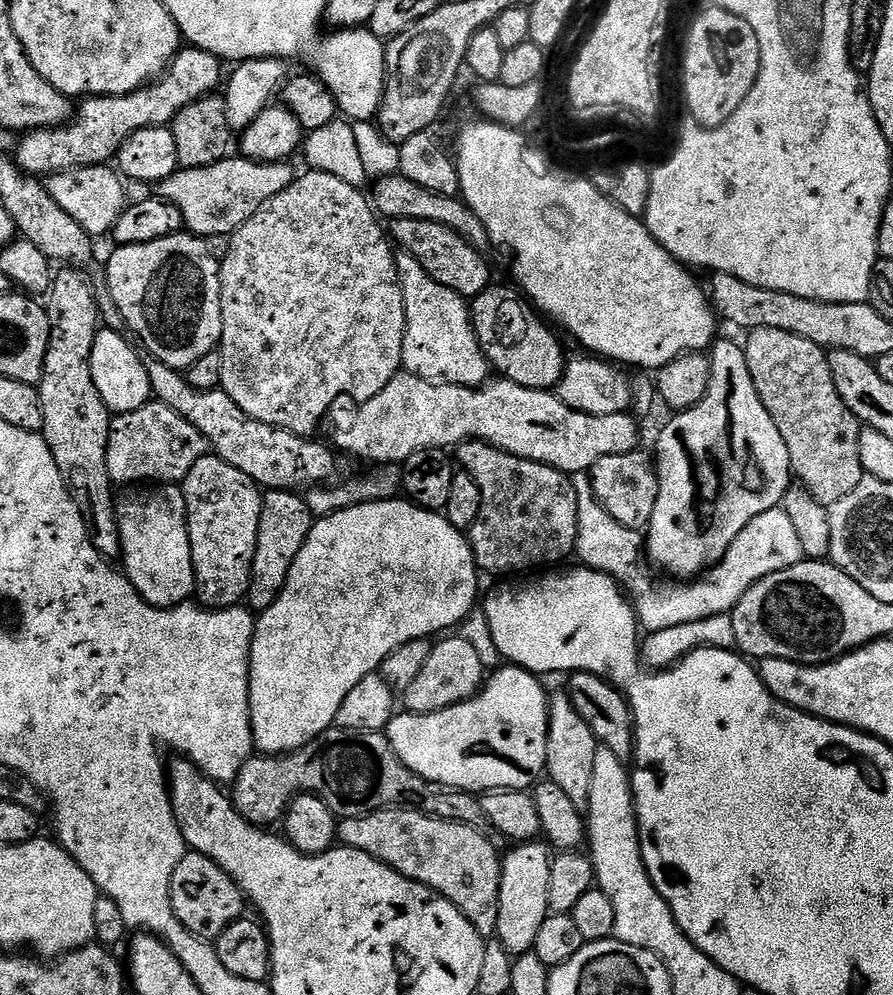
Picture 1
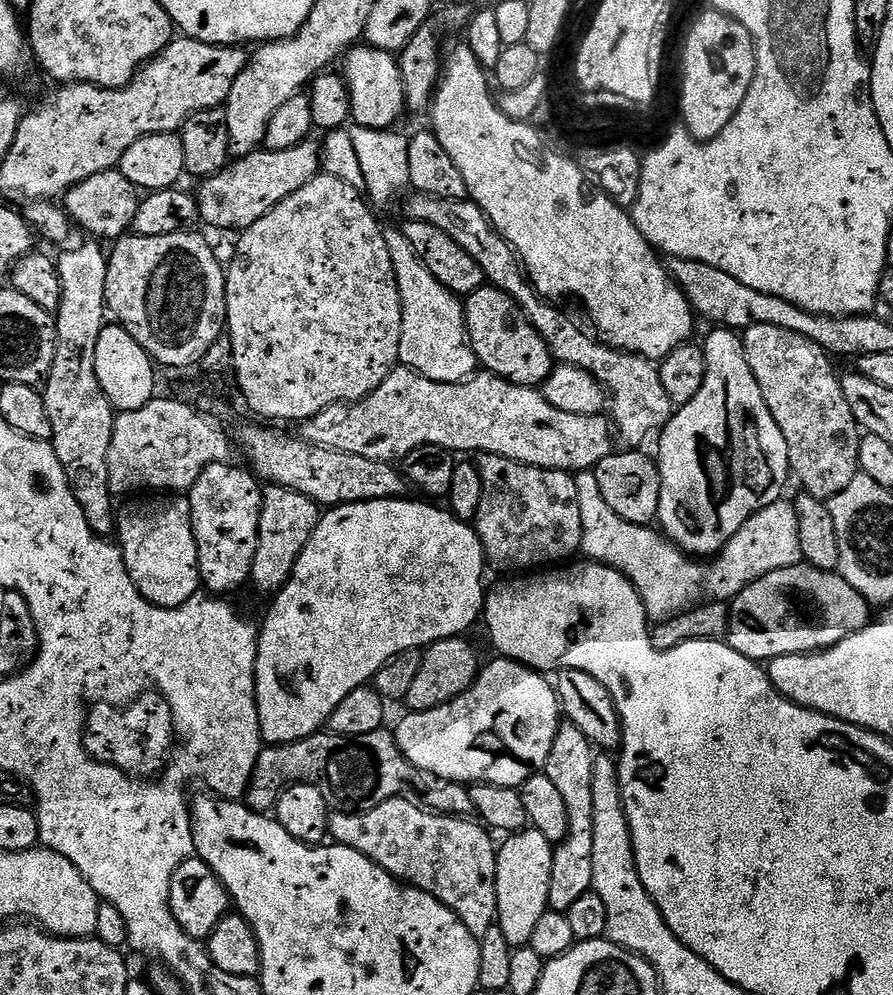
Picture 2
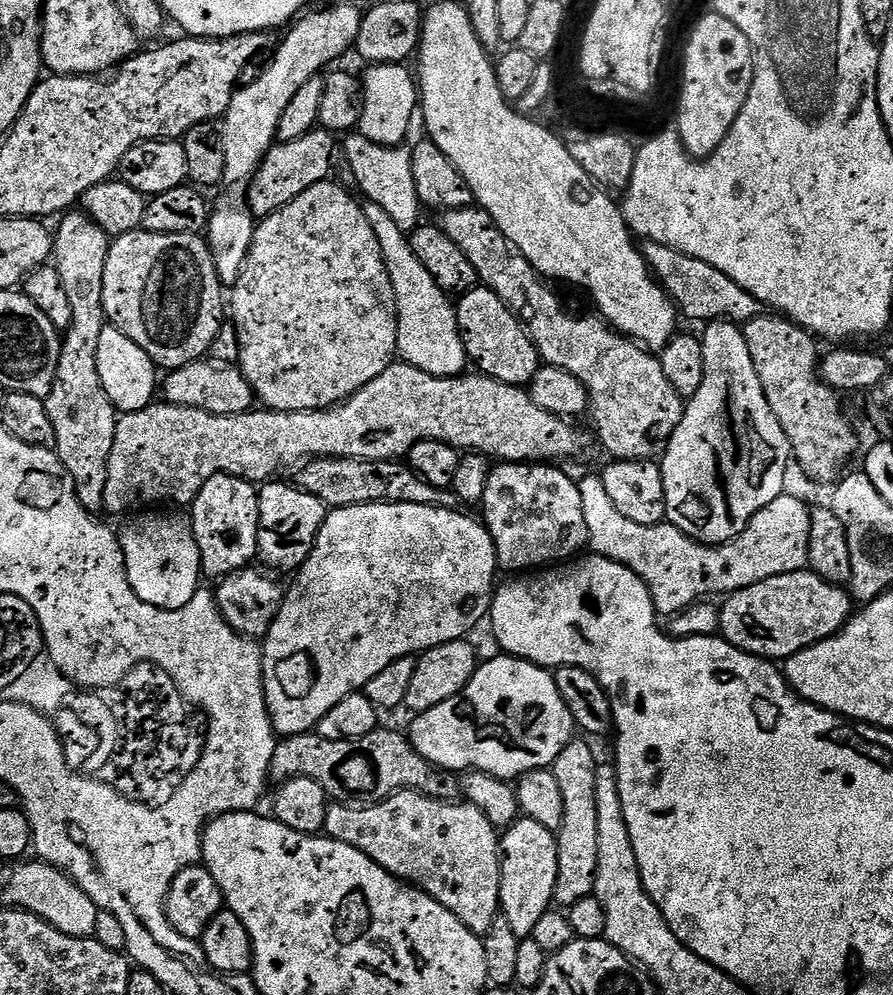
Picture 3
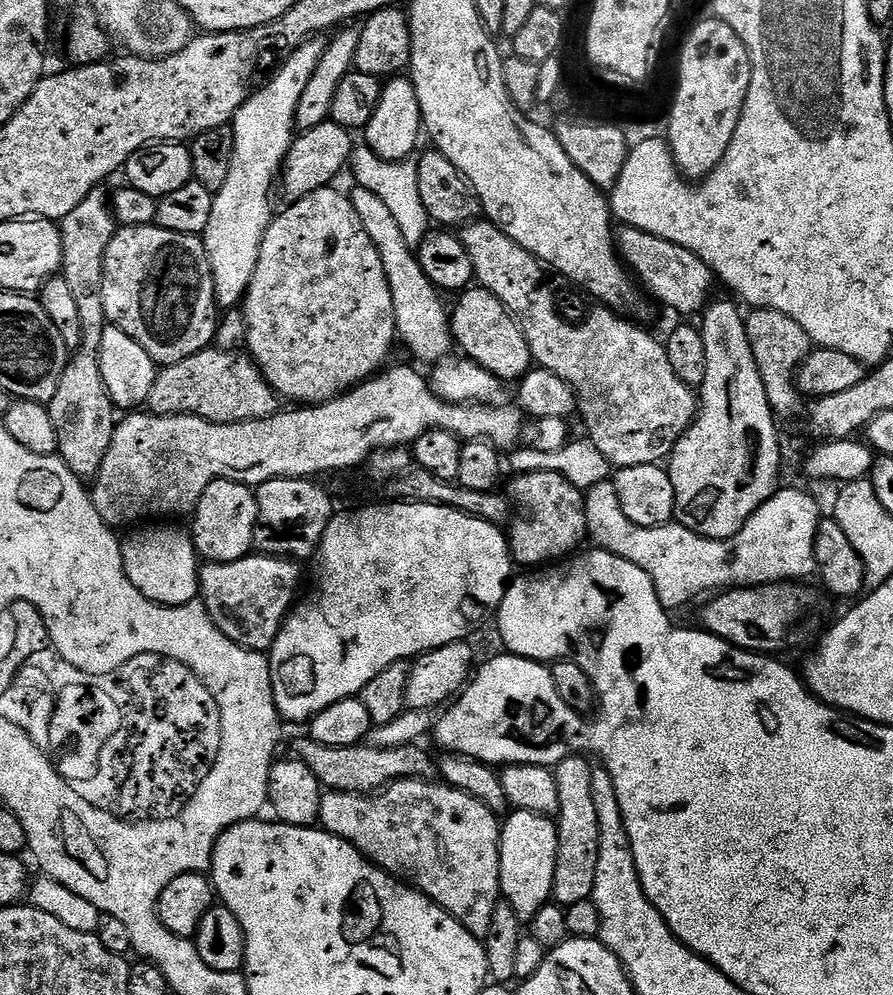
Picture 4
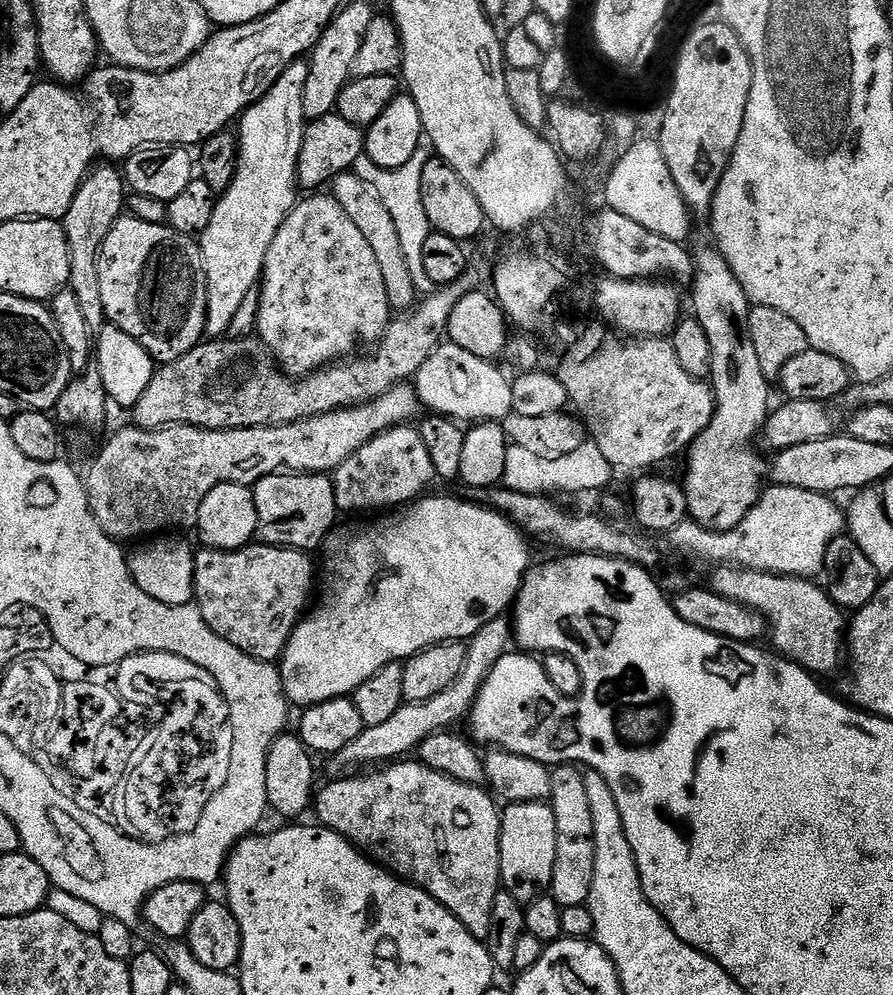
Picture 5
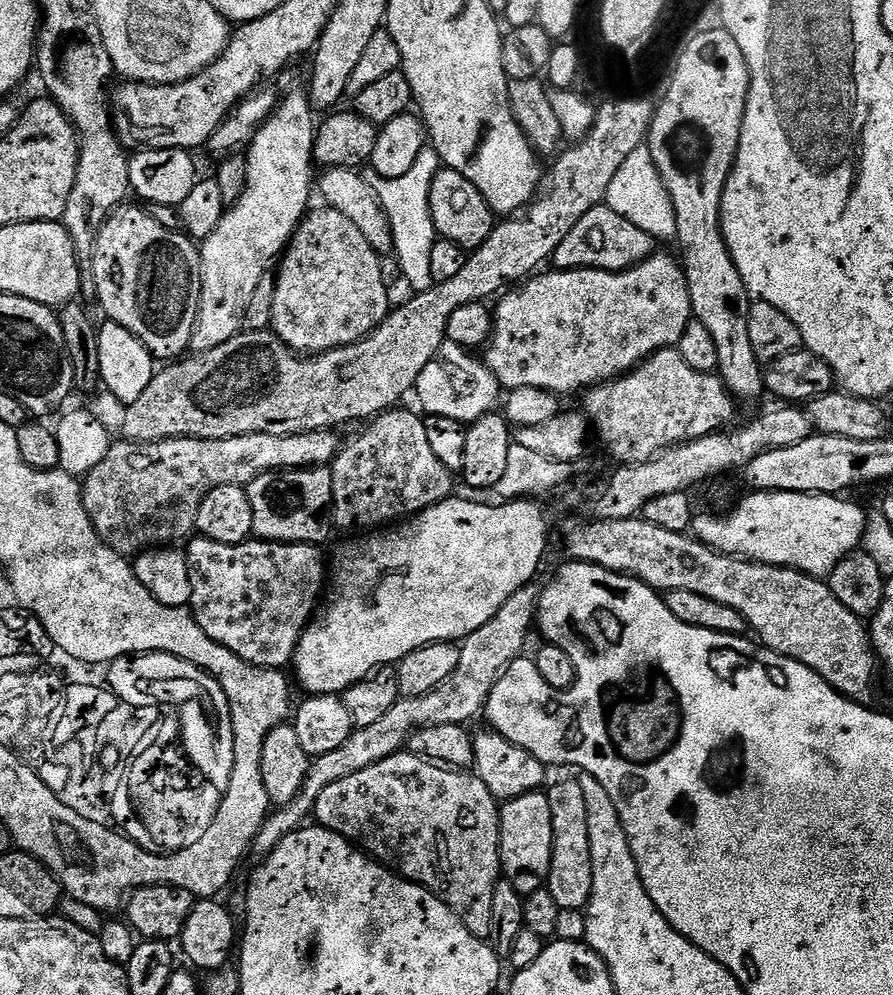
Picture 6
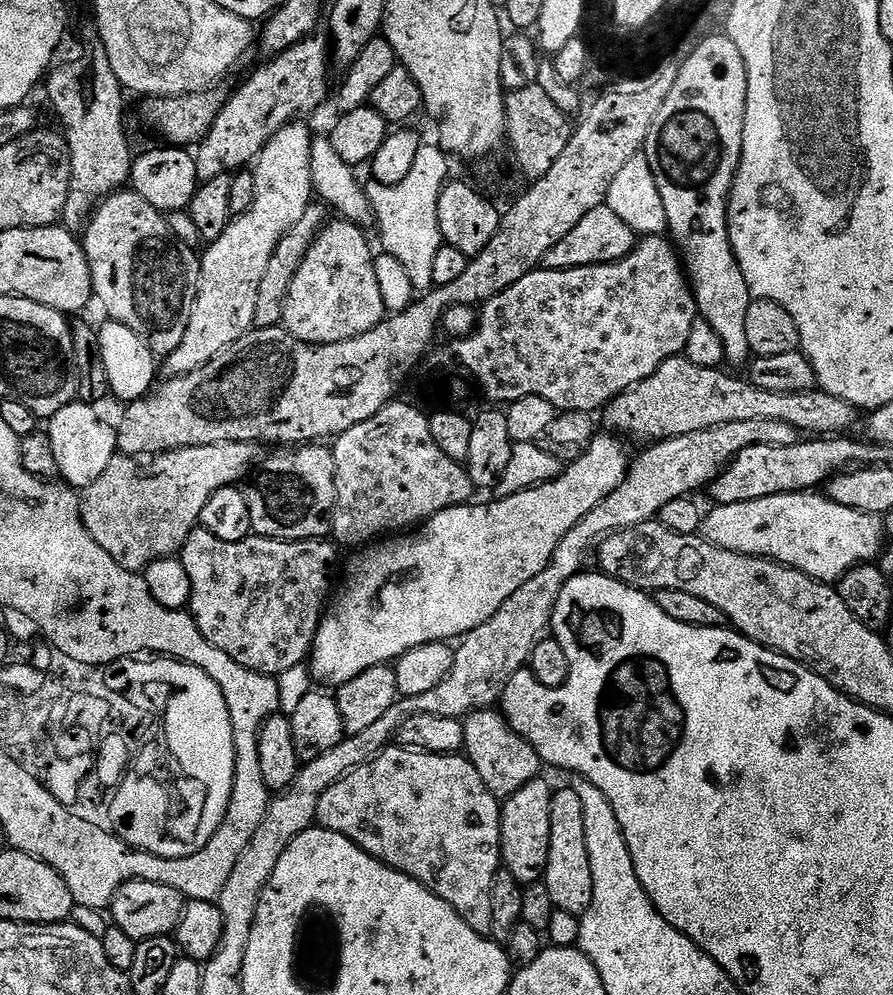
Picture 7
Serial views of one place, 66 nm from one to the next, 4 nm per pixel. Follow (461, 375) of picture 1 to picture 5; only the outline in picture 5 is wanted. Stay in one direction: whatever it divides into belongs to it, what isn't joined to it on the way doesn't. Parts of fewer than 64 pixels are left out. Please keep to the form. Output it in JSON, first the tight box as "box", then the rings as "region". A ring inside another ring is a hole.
{"box":[330,171,418,314],"region":[[[355,171],[343,172],[341,176],[336,177],[330,185],[330,194],[338,202],[338,206],[342,206],[342,210],[346,210],[346,215],[354,222],[354,226],[358,226],[359,232],[366,238],[366,243],[370,245],[370,250],[374,250],[374,258],[378,262],[378,266],[382,269],[382,282],[386,282],[386,294],[388,301],[392,307],[393,313],[403,314],[417,303],[418,293],[416,286],[410,276],[410,270],[404,261],[402,254],[402,242],[398,238],[398,230],[394,226],[394,217],[390,215],[390,210],[382,203],[382,198],[378,194],[375,186],[370,186],[370,182],[366,182],[363,178],[358,178]]]}

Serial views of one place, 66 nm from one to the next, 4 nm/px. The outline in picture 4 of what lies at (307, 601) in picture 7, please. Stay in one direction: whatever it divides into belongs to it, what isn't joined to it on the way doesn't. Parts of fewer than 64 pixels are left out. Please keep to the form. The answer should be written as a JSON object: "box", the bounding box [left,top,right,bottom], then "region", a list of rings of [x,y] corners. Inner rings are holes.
{"box":[199,554,301,653],"region":[[[249,554],[238,562],[225,564],[205,563],[199,569],[200,590],[199,599],[203,600],[210,618],[238,646],[248,648],[252,652],[267,653],[276,641],[276,635],[284,624],[284,619],[297,603],[296,587],[300,584],[301,565],[297,561],[289,560],[283,556],[266,556],[263,554]]]}

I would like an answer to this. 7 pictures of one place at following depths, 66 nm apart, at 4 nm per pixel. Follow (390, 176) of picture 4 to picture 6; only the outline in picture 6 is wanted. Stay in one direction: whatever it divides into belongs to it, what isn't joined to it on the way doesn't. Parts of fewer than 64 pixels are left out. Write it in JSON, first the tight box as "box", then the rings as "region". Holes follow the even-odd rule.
{"box":[367,146,441,293],"region":[[[426,146],[418,154],[414,166],[410,166],[409,172],[402,174],[402,178],[382,178],[373,171],[367,173],[370,186],[374,186],[374,194],[378,194],[386,210],[386,218],[390,218],[392,252],[413,293],[425,292],[433,286],[430,250],[434,250],[434,242],[438,237],[430,214],[430,182],[434,182],[434,174],[438,174],[441,166],[439,154]]]}

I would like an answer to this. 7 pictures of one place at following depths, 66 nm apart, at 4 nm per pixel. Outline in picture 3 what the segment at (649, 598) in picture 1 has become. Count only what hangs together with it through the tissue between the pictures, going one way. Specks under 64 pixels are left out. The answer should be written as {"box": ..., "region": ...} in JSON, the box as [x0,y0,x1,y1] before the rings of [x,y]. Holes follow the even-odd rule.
{"box":[579,475,810,617],"region":[[[603,475],[586,476],[579,481],[579,486],[582,515],[586,518],[588,531],[587,547],[597,556],[634,570],[650,590],[650,598],[661,617],[674,616],[683,608],[712,598],[708,596],[723,597],[746,586],[754,586],[754,582],[808,568],[810,508],[796,496],[785,494],[774,498],[770,506],[763,508],[748,523],[742,534],[716,547],[691,540],[667,522],[654,526],[638,526],[638,522],[630,522],[630,518],[610,502]]]}

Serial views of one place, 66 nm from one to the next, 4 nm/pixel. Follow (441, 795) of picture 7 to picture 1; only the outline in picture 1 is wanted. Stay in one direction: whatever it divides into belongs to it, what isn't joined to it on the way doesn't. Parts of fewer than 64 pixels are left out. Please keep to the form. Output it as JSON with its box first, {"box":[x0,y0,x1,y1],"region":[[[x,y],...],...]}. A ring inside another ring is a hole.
{"box":[338,808,501,938],"region":[[[384,808],[365,816],[343,818],[338,824],[338,840],[343,847],[362,850],[378,862],[390,866],[398,874],[426,886],[446,898],[485,938],[495,937],[498,926],[498,894],[500,893],[501,853],[492,845],[491,839],[479,828],[471,828],[458,822],[430,818],[413,808]]]}

